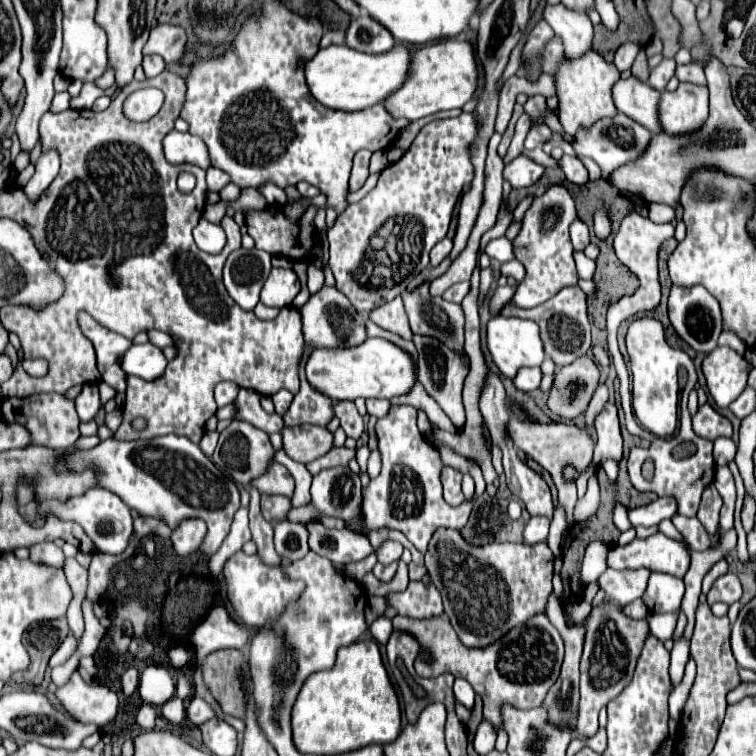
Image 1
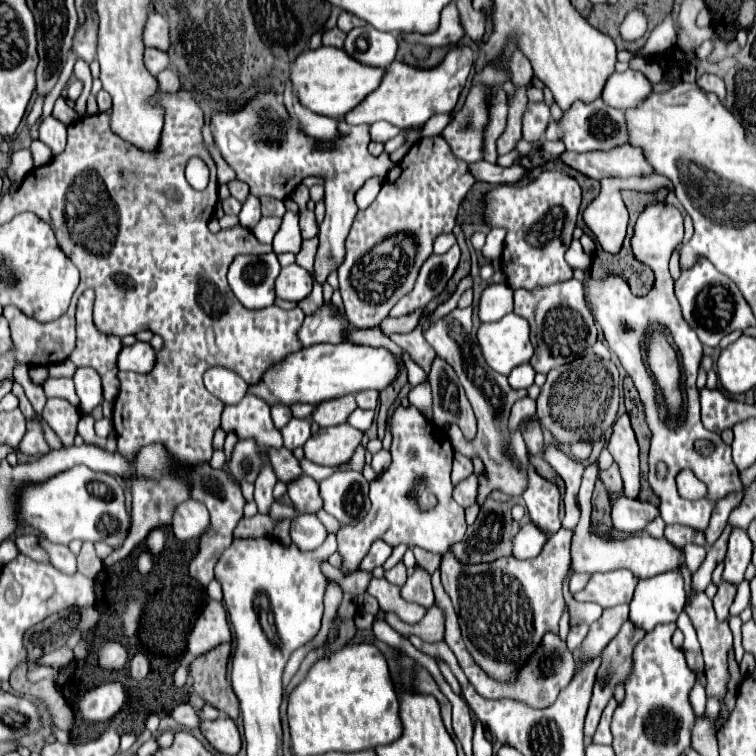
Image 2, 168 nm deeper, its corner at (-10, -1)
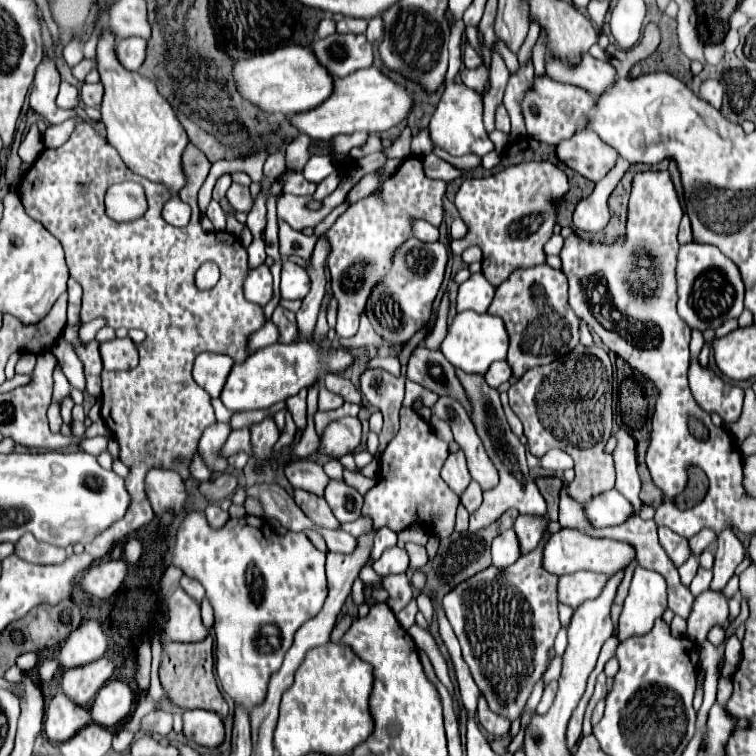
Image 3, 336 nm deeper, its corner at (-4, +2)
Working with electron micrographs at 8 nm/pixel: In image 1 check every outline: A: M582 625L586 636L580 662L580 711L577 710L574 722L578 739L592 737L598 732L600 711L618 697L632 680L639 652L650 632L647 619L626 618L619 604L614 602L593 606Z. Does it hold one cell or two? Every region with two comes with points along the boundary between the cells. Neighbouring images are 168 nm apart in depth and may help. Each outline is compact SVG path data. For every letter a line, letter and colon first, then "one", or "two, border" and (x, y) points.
A: one

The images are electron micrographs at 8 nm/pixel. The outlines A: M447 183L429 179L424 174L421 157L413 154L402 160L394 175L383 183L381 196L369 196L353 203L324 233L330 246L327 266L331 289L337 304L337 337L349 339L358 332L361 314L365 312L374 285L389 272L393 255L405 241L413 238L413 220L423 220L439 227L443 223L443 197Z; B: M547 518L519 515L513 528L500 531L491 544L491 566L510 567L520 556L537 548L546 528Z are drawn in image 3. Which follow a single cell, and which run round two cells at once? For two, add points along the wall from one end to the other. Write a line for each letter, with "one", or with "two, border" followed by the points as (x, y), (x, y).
A: one
B: two, border (513, 528), (517, 542), (521, 555)

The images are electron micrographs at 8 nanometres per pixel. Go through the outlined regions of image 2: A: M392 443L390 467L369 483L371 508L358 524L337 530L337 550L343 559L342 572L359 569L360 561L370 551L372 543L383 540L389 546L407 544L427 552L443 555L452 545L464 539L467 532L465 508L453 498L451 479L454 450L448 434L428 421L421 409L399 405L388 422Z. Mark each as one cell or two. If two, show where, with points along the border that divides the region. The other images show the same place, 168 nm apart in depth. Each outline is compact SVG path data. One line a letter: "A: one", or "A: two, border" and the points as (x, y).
A: one

